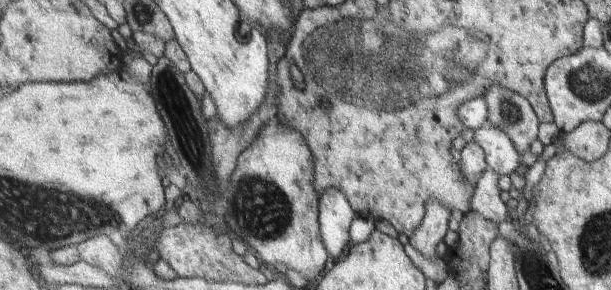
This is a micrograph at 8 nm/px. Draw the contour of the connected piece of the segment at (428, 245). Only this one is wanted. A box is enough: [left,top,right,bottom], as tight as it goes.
[410,202,449,261]

